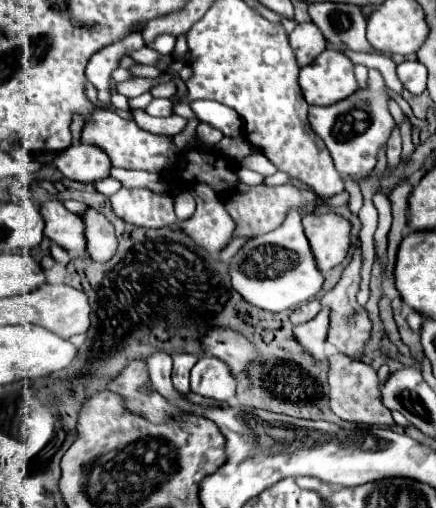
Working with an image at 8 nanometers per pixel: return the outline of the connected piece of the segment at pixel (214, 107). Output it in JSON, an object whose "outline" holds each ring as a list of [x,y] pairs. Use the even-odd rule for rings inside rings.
{"outline":[[[192,101],[190,107],[196,111],[198,119],[210,123],[212,127],[220,129],[226,137],[240,137],[242,135],[242,121],[234,109],[220,105],[218,101]]]}

